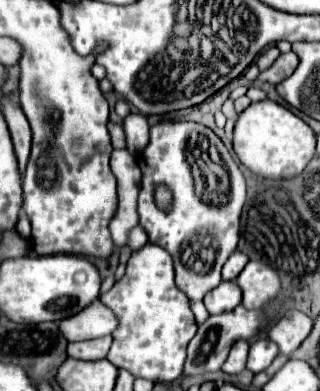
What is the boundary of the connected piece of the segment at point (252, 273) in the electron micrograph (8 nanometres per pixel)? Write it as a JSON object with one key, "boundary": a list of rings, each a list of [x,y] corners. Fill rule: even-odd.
{"boundary":[[[250,260],[244,266],[236,282],[242,288],[244,308],[264,308],[264,304],[268,304],[268,300],[272,300],[272,296],[278,296],[282,290],[276,270],[256,260]]]}

